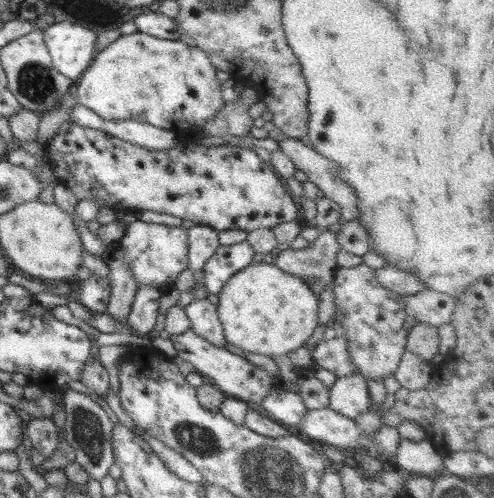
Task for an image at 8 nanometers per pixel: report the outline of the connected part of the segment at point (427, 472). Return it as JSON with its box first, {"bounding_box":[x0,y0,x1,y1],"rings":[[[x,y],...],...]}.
{"bounding_box":[393,437,446,478],"rings":[[[400,437],[393,466],[407,475],[436,478],[446,474],[443,456],[426,439],[418,442]]]}

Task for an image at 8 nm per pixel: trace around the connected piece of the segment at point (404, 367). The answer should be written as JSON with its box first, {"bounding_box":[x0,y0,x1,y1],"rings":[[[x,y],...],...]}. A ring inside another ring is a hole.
{"bounding_box":[393,350,432,391],"rings":[[[406,350],[393,377],[400,383],[401,388],[419,391],[430,382],[432,372],[429,362]]]}

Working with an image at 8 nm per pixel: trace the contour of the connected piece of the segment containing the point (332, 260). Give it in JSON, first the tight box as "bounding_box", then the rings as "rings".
{"bounding_box":[273,228,339,286],"rings":[[[331,228],[323,229],[306,249],[288,247],[278,251],[273,264],[306,282],[318,279],[324,281],[326,286],[332,284],[338,268],[336,253],[339,250],[334,231],[335,229]]]}

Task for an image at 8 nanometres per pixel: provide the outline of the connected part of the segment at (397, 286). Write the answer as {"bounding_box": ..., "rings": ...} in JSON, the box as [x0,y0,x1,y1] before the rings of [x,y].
{"bounding_box":[375,264,425,297],"rings":[[[386,264],[384,268],[376,269],[375,275],[383,287],[401,297],[418,294],[425,289],[421,280],[414,273],[394,265]]]}

